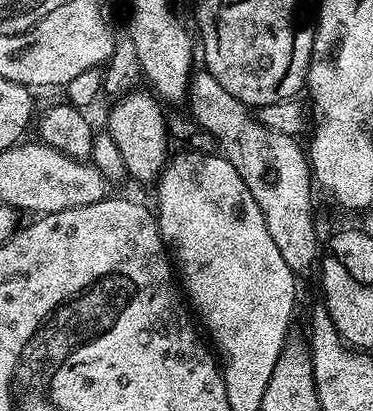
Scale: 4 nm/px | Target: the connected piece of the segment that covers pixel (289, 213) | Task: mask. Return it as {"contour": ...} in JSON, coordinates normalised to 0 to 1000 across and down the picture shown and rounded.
{"contour":[[[547,165],[512,187],[507,258],[504,277],[528,297],[528,314],[552,316],[584,338],[595,382],[643,418],[643,438],[665,448],[665,467],[676,467],[676,487],[697,496],[708,545],[718,545],[718,567],[729,572],[751,623],[761,623],[761,642],[772,642],[799,672],[839,647],[845,655],[858,628],[858,582],[842,552],[845,513],[831,513],[836,426],[826,375],[812,358],[810,365],[799,358],[802,338],[708,311],[673,260],[633,243],[633,234],[606,221],[590,195]]]}

